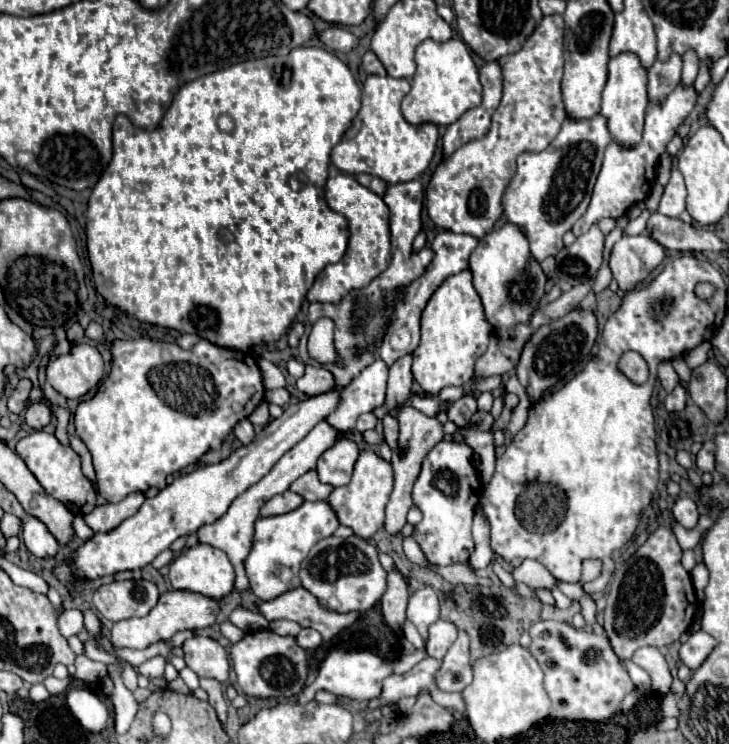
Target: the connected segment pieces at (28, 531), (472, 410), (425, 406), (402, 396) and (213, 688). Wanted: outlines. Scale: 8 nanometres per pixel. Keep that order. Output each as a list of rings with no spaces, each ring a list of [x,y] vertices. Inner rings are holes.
[[[26,516],[26,520],[22,522],[22,540],[28,552],[36,558],[54,558],[60,550],[56,538],[34,516]]]
[[[466,395],[455,401],[446,413],[449,421],[454,422],[459,428],[464,428],[469,425],[477,411],[476,399]]]
[[[418,396],[418,400],[410,401],[411,406],[420,410],[422,414],[426,414],[426,416],[434,416],[438,410],[444,410],[444,406],[436,398],[432,398],[432,396],[426,396],[426,398],[420,398]]]
[[[402,356],[398,358],[392,368],[390,368],[390,378],[388,378],[388,390],[386,390],[386,400],[382,406],[376,408],[376,416],[383,419],[386,412],[390,410],[398,410],[400,406],[404,406],[410,398],[410,388],[412,388],[412,372],[410,372],[410,364],[412,364],[412,356]]]
[[[200,678],[200,688],[206,690],[208,704],[216,710],[218,720],[224,724],[226,722],[226,716],[228,716],[228,702],[224,698],[222,684],[218,680],[212,680],[212,678]]]

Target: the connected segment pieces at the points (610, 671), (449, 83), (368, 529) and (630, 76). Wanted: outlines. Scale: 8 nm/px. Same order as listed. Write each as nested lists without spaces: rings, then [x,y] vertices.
[[[536,622],[528,630],[532,642],[528,646],[530,654],[536,658],[540,668],[544,670],[544,688],[552,700],[552,712],[556,718],[564,720],[588,720],[588,722],[604,722],[620,710],[620,702],[626,694],[634,690],[634,684],[626,672],[626,668],[616,658],[606,636],[598,636],[592,630],[578,630],[564,622]]]
[[[426,40],[416,48],[416,74],[410,80],[412,90],[402,100],[404,118],[414,124],[436,124],[450,126],[470,108],[482,102],[482,84],[478,80],[478,68],[462,40],[434,42]]]
[[[360,452],[360,458],[354,466],[352,482],[340,488],[334,488],[334,492],[328,498],[330,508],[334,508],[334,514],[338,516],[338,522],[352,528],[352,532],[362,538],[370,540],[378,528],[384,524],[384,508],[388,504],[390,492],[394,488],[394,470],[388,462],[384,462],[374,452]]]
[[[618,54],[608,62],[608,82],[602,92],[602,116],[608,122],[608,130],[612,138],[622,148],[634,148],[642,140],[644,114],[648,106],[646,96],[646,70],[642,68],[636,54]]]

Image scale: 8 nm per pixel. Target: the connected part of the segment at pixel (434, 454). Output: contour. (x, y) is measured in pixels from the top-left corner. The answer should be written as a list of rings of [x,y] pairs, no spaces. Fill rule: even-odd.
[[[438,442],[424,458],[422,462],[422,470],[416,478],[416,484],[412,488],[412,500],[414,504],[422,510],[424,518],[420,524],[416,524],[414,528],[414,540],[420,544],[420,548],[424,550],[424,554],[428,556],[428,560],[432,564],[438,566],[450,566],[450,564],[458,564],[458,562],[466,562],[470,558],[470,554],[474,552],[474,542],[472,542],[472,518],[474,518],[474,510],[478,506],[480,500],[480,478],[476,468],[472,466],[472,448],[466,442]]]

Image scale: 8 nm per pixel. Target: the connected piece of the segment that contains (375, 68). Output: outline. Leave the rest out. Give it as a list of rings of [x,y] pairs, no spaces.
[[[366,52],[362,56],[362,68],[366,74],[378,74],[378,76],[386,76],[386,70],[382,66],[382,62],[376,58],[374,52]]]

